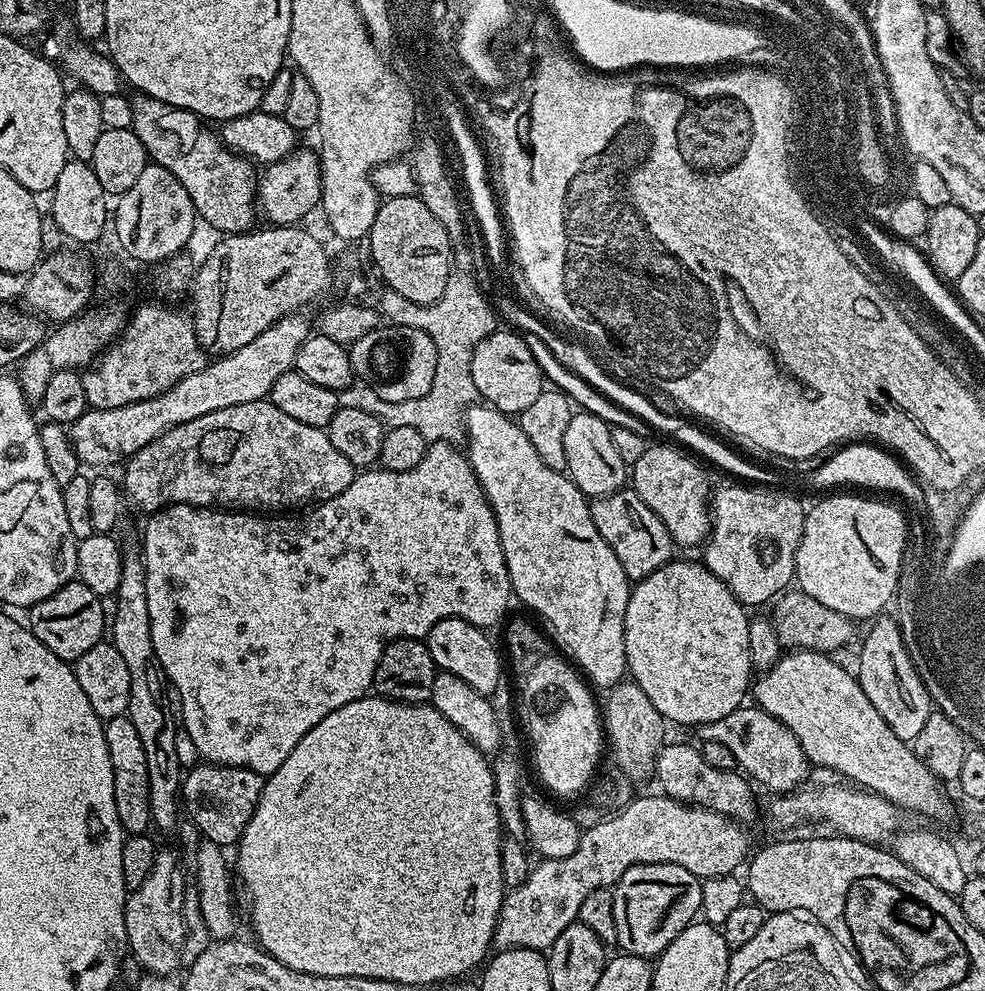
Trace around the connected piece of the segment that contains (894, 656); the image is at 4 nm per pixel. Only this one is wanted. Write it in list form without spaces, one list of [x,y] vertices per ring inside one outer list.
[[[877,619],[872,626],[860,644],[860,661],[854,667],[854,675],[860,681],[866,698],[870,698],[874,710],[882,714],[886,726],[890,726],[898,738],[911,742],[918,738],[922,726],[926,726],[926,718],[930,718],[930,705],[927,703],[922,678],[915,672],[903,637],[896,635],[892,619]]]

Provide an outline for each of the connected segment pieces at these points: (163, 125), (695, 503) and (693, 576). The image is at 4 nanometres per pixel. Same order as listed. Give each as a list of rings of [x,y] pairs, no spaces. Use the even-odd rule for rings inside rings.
[[[143,94],[133,95],[130,127],[148,152],[149,161],[160,164],[190,194],[196,215],[220,234],[249,231],[258,220],[258,172],[247,156],[232,151],[215,131],[211,132],[193,112],[170,106]]]
[[[653,443],[638,462],[631,464],[630,487],[642,502],[646,502],[646,506],[650,506],[650,510],[654,510],[654,514],[658,514],[673,545],[680,547],[681,544],[684,548],[692,548],[695,544],[700,546],[707,541],[712,526],[708,480],[687,451],[668,444]]]
[[[673,558],[658,570],[654,570],[654,574],[637,580],[631,585],[626,602],[626,622],[624,623],[627,675],[635,684],[642,686],[646,698],[650,698],[650,702],[654,702],[654,710],[658,710],[658,714],[662,714],[665,721],[672,723],[673,720],[676,724],[693,724],[693,726],[718,722],[718,718],[726,718],[726,714],[730,714],[735,708],[741,707],[745,703],[744,695],[746,697],[749,695],[750,685],[754,680],[754,669],[750,662],[750,630],[748,629],[750,616],[749,613],[744,612],[747,612],[745,605],[741,604],[738,598],[734,598],[734,594],[726,586],[726,582],[722,582],[722,578],[710,574],[708,567],[699,559],[679,560],[679,558]]]

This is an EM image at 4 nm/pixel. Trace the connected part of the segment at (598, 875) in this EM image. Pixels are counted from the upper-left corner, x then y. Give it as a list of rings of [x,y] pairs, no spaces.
[[[655,794],[656,796],[637,795],[629,804],[616,813],[615,816],[609,817],[593,828],[581,831],[580,841],[578,842],[578,850],[574,850],[574,854],[570,854],[570,858],[562,858],[561,860],[541,859],[539,863],[533,867],[530,875],[526,878],[526,882],[522,882],[522,886],[511,889],[505,895],[502,906],[500,907],[500,917],[496,923],[496,932],[492,935],[492,943],[497,949],[505,948],[534,948],[537,950],[547,950],[552,947],[554,938],[558,938],[558,934],[562,934],[562,930],[566,930],[566,926],[577,923],[580,911],[582,910],[582,902],[586,902],[586,894],[592,894],[594,890],[599,888],[611,889],[618,882],[618,878],[622,878],[622,874],[626,874],[626,870],[635,864],[673,864],[674,866],[682,866],[682,870],[690,870],[690,874],[707,878],[709,876],[731,876],[737,870],[736,867],[743,865],[749,859],[750,848],[748,852],[748,832],[743,823],[737,822],[731,816],[723,816],[709,808],[699,808],[696,804],[683,804],[681,800],[675,800],[663,794]]]

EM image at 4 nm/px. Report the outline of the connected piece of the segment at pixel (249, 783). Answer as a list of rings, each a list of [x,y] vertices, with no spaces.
[[[197,763],[197,768],[187,769],[182,780],[182,808],[196,823],[201,837],[221,846],[235,845],[246,830],[258,798],[262,798],[265,777],[249,768],[235,768],[229,764]]]

